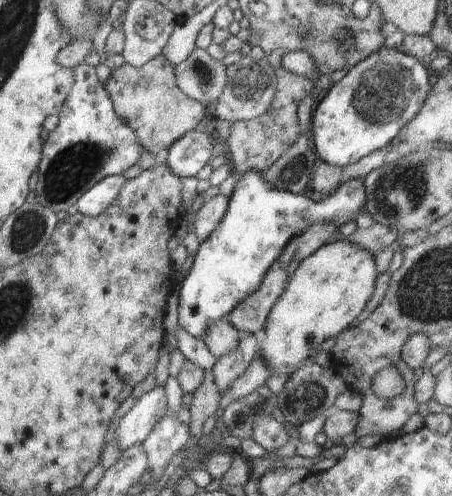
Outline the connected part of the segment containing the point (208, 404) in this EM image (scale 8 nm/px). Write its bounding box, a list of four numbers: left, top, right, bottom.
[189,371,220,439]

